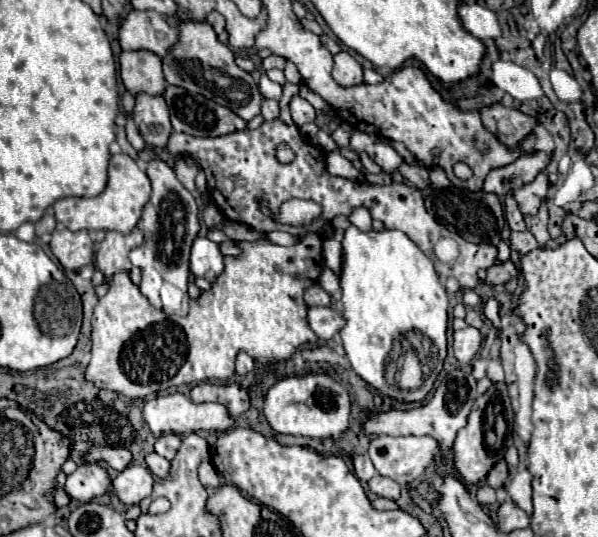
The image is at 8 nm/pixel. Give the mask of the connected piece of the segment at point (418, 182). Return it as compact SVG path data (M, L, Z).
M401 165L399 167L399 173L411 183L415 185L417 189L423 189L427 185L427 179L429 179L429 173L425 167L409 167L409 165Z

